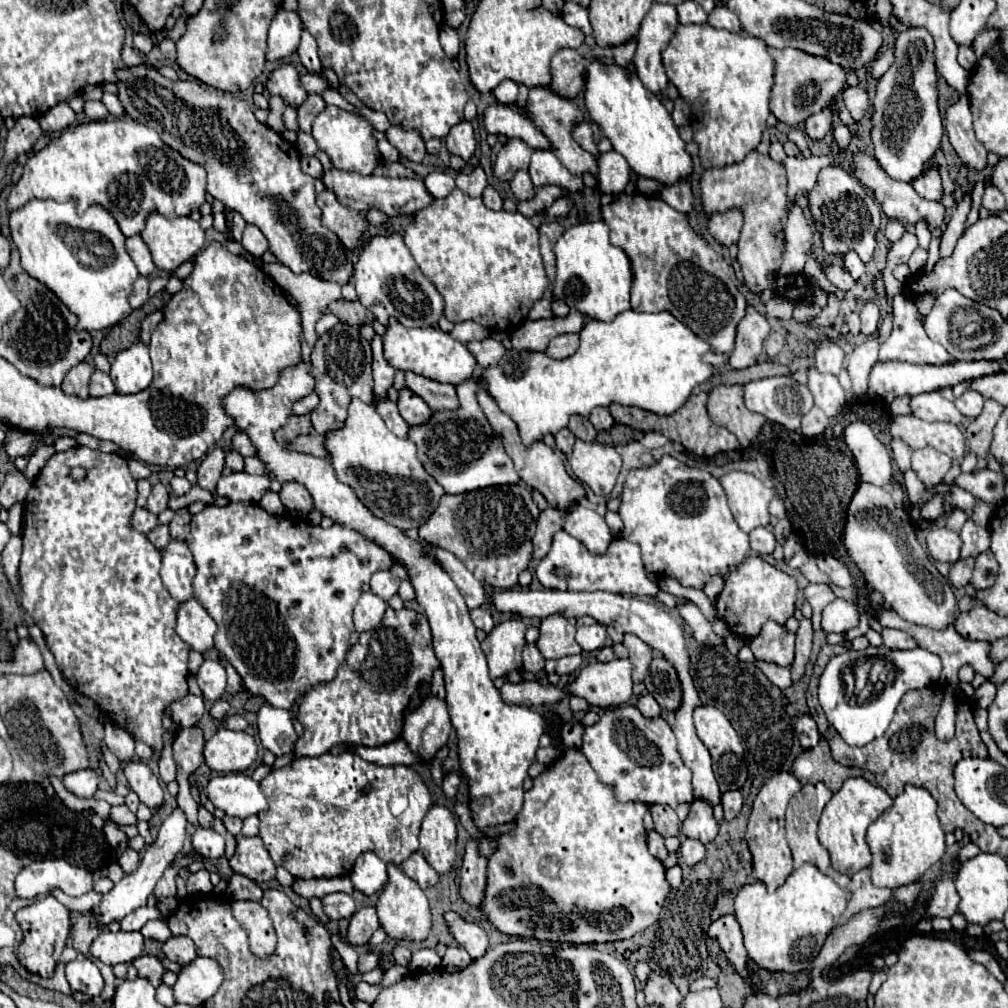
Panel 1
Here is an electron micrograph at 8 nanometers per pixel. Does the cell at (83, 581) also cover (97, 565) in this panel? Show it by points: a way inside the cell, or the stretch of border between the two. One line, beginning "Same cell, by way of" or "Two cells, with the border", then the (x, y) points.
Same cell, by way of (89, 570)

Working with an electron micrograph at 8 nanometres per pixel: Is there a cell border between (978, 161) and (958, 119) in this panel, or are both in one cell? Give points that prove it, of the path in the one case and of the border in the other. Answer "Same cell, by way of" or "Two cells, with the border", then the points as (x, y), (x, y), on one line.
Same cell, by way of (960, 133)

